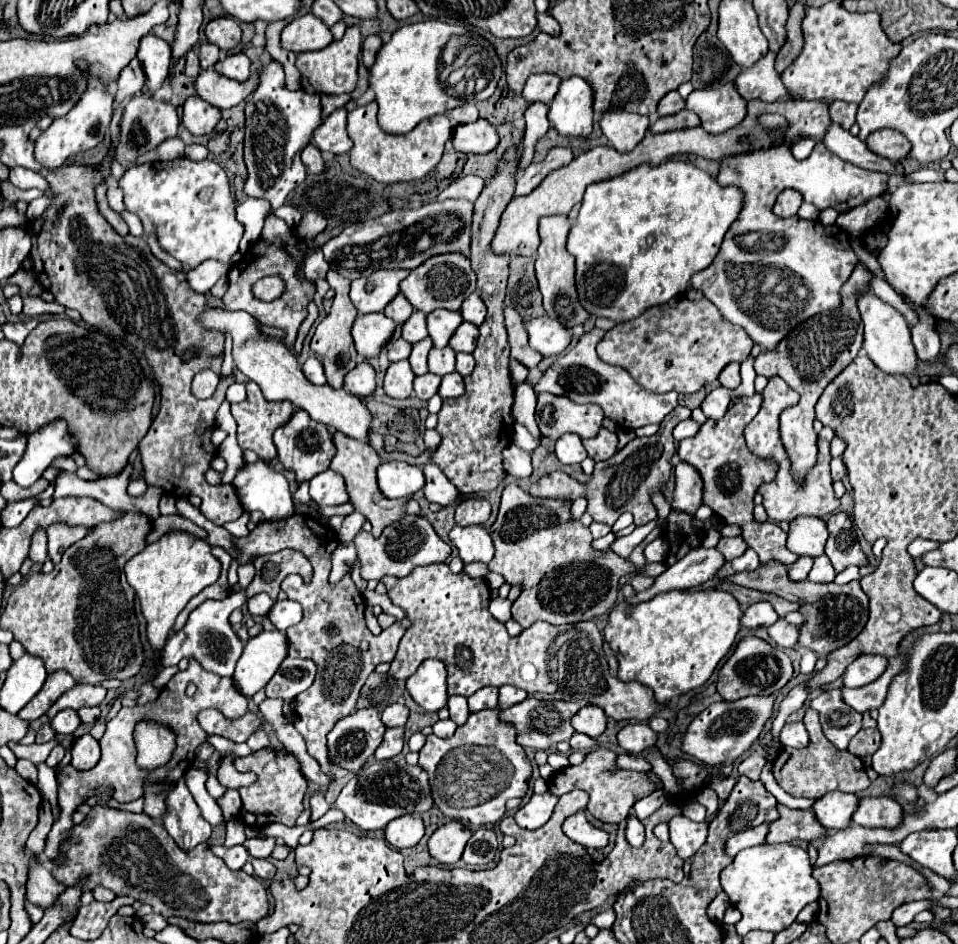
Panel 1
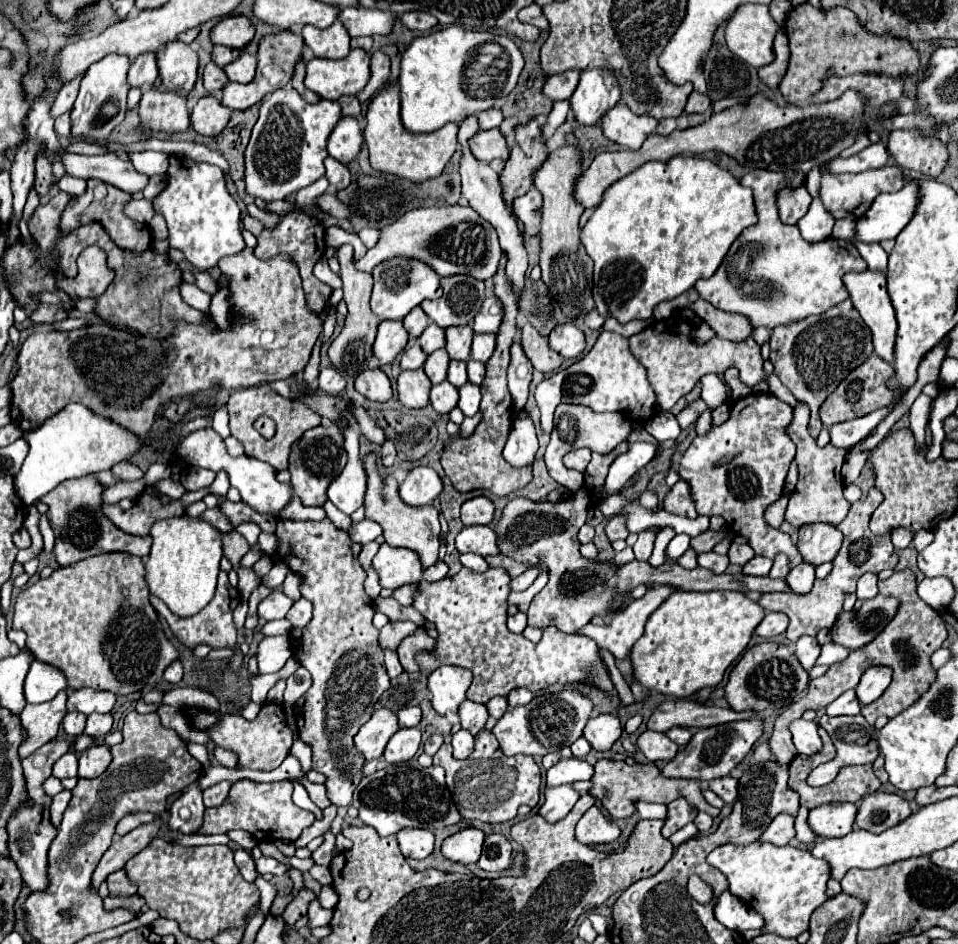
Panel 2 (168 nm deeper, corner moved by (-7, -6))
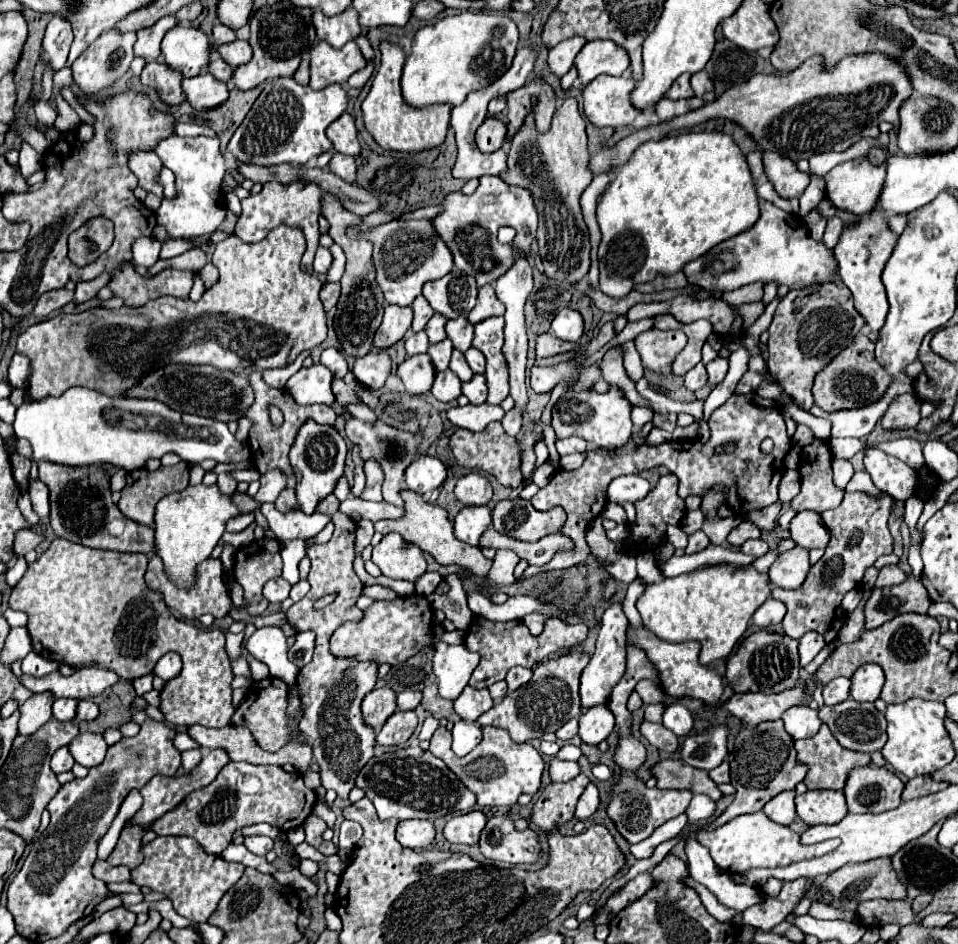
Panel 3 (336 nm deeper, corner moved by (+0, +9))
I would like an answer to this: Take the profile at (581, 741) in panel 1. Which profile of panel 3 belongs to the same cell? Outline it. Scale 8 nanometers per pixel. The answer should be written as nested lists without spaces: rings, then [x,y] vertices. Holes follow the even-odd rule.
[[[572,718],[572,720],[568,720],[558,732],[556,732],[556,736],[558,736],[558,740],[562,740],[562,742],[568,742],[570,738],[574,738],[578,734],[578,718]]]

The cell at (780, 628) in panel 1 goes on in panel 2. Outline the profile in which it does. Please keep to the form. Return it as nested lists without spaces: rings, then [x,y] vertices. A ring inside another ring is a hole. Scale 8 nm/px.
[[[801,637],[795,643],[795,655],[797,655],[797,659],[799,659],[799,663],[803,665],[805,671],[815,667],[819,653],[821,653],[821,645],[817,643],[815,637]]]

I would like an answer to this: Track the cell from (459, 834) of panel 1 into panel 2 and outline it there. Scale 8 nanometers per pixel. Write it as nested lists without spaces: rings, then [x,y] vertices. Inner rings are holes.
[[[467,827],[463,831],[453,833],[443,841],[443,855],[455,863],[477,863],[481,855],[481,847],[485,841],[485,833],[475,827]]]

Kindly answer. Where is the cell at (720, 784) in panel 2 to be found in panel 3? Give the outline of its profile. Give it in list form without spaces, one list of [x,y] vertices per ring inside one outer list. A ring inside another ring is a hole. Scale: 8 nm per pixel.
[[[724,760],[718,768],[712,768],[708,774],[710,774],[710,778],[712,778],[716,784],[730,782],[730,768],[728,768],[728,762],[726,762],[726,760]]]

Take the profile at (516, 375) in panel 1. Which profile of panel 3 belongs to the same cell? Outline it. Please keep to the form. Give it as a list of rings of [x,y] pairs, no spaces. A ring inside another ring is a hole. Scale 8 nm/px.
[[[486,284],[478,290],[478,302],[470,310],[468,320],[472,324],[478,324],[478,322],[486,320],[488,316],[504,316],[504,304],[498,300],[492,284]]]

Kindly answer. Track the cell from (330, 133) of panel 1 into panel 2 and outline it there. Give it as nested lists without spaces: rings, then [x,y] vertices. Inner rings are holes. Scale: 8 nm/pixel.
[[[343,117],[337,127],[333,129],[331,137],[329,137],[329,155],[333,159],[337,159],[339,163],[347,165],[351,163],[357,153],[361,151],[361,143],[363,143],[363,133],[359,129],[359,123],[357,119],[351,119],[351,117]]]

